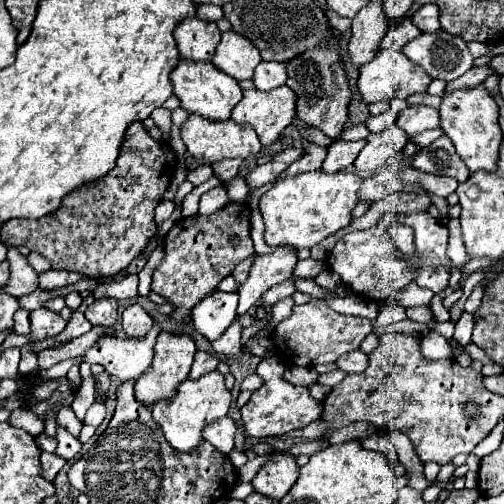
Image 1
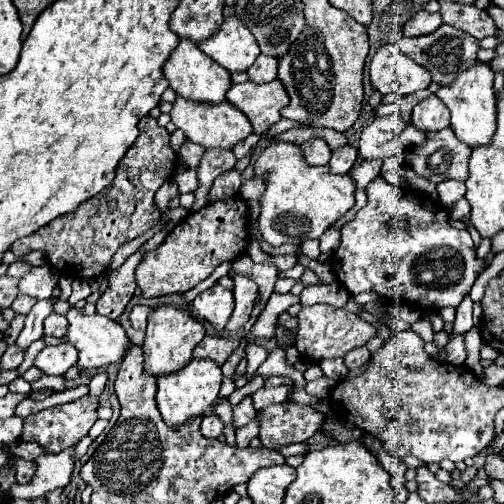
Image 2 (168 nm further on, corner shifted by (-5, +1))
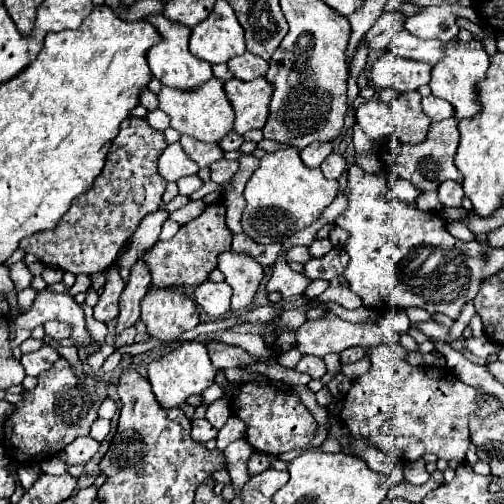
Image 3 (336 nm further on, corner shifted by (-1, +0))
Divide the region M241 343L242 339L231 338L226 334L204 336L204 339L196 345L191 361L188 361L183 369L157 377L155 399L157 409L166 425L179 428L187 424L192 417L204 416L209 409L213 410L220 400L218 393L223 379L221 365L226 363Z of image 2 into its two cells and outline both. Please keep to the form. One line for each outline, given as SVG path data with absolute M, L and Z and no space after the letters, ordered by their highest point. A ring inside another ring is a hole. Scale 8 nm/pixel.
M221 334L220 336L204 336L204 339L196 345L193 356L212 359L216 365L221 366L240 347L241 343L242 339L231 338L226 334Z
M192 357L187 365L176 372L165 373L157 377L156 404L166 425L179 428L187 424L192 417L204 416L220 400L218 393L222 385L221 366L207 358Z

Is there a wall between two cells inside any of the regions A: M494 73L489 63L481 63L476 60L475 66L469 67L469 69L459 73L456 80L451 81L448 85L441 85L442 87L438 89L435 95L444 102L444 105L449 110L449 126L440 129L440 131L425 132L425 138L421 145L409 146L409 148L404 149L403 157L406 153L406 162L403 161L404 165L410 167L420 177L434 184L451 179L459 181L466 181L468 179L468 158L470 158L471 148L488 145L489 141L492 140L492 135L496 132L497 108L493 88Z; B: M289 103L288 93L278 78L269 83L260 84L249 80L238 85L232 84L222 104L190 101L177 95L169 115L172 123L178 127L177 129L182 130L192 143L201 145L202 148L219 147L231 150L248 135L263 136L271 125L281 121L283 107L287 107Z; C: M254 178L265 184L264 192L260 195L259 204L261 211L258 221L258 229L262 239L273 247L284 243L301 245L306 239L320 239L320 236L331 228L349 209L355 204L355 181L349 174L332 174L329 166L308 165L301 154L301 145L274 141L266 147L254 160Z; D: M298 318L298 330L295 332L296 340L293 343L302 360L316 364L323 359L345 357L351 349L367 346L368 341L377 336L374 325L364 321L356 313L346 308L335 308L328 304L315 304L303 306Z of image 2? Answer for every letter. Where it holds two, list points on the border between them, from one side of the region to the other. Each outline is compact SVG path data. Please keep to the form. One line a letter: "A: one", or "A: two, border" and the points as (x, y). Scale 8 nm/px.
A: two, border (450, 125), (455, 134), (470, 148)
B: two, border (226, 100), (231, 102), (247, 118), (253, 133)
C: one
D: one

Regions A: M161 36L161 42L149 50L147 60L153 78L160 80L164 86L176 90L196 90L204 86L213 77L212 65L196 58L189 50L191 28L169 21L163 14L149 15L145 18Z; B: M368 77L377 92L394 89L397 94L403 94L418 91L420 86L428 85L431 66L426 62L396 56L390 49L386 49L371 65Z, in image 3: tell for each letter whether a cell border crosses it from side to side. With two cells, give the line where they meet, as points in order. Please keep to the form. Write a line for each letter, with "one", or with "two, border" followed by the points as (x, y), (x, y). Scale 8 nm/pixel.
A: one
B: one

